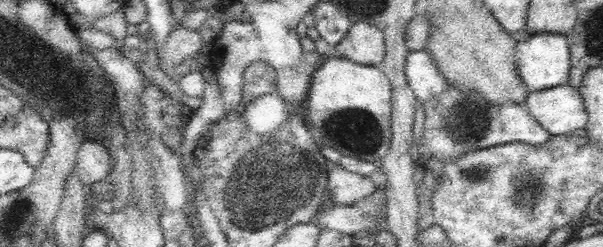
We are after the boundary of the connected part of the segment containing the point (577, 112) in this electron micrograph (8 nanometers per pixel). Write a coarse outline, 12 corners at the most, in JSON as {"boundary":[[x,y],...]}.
{"boundary":[[578,88],[533,91],[530,115],[551,135],[586,127]]}

